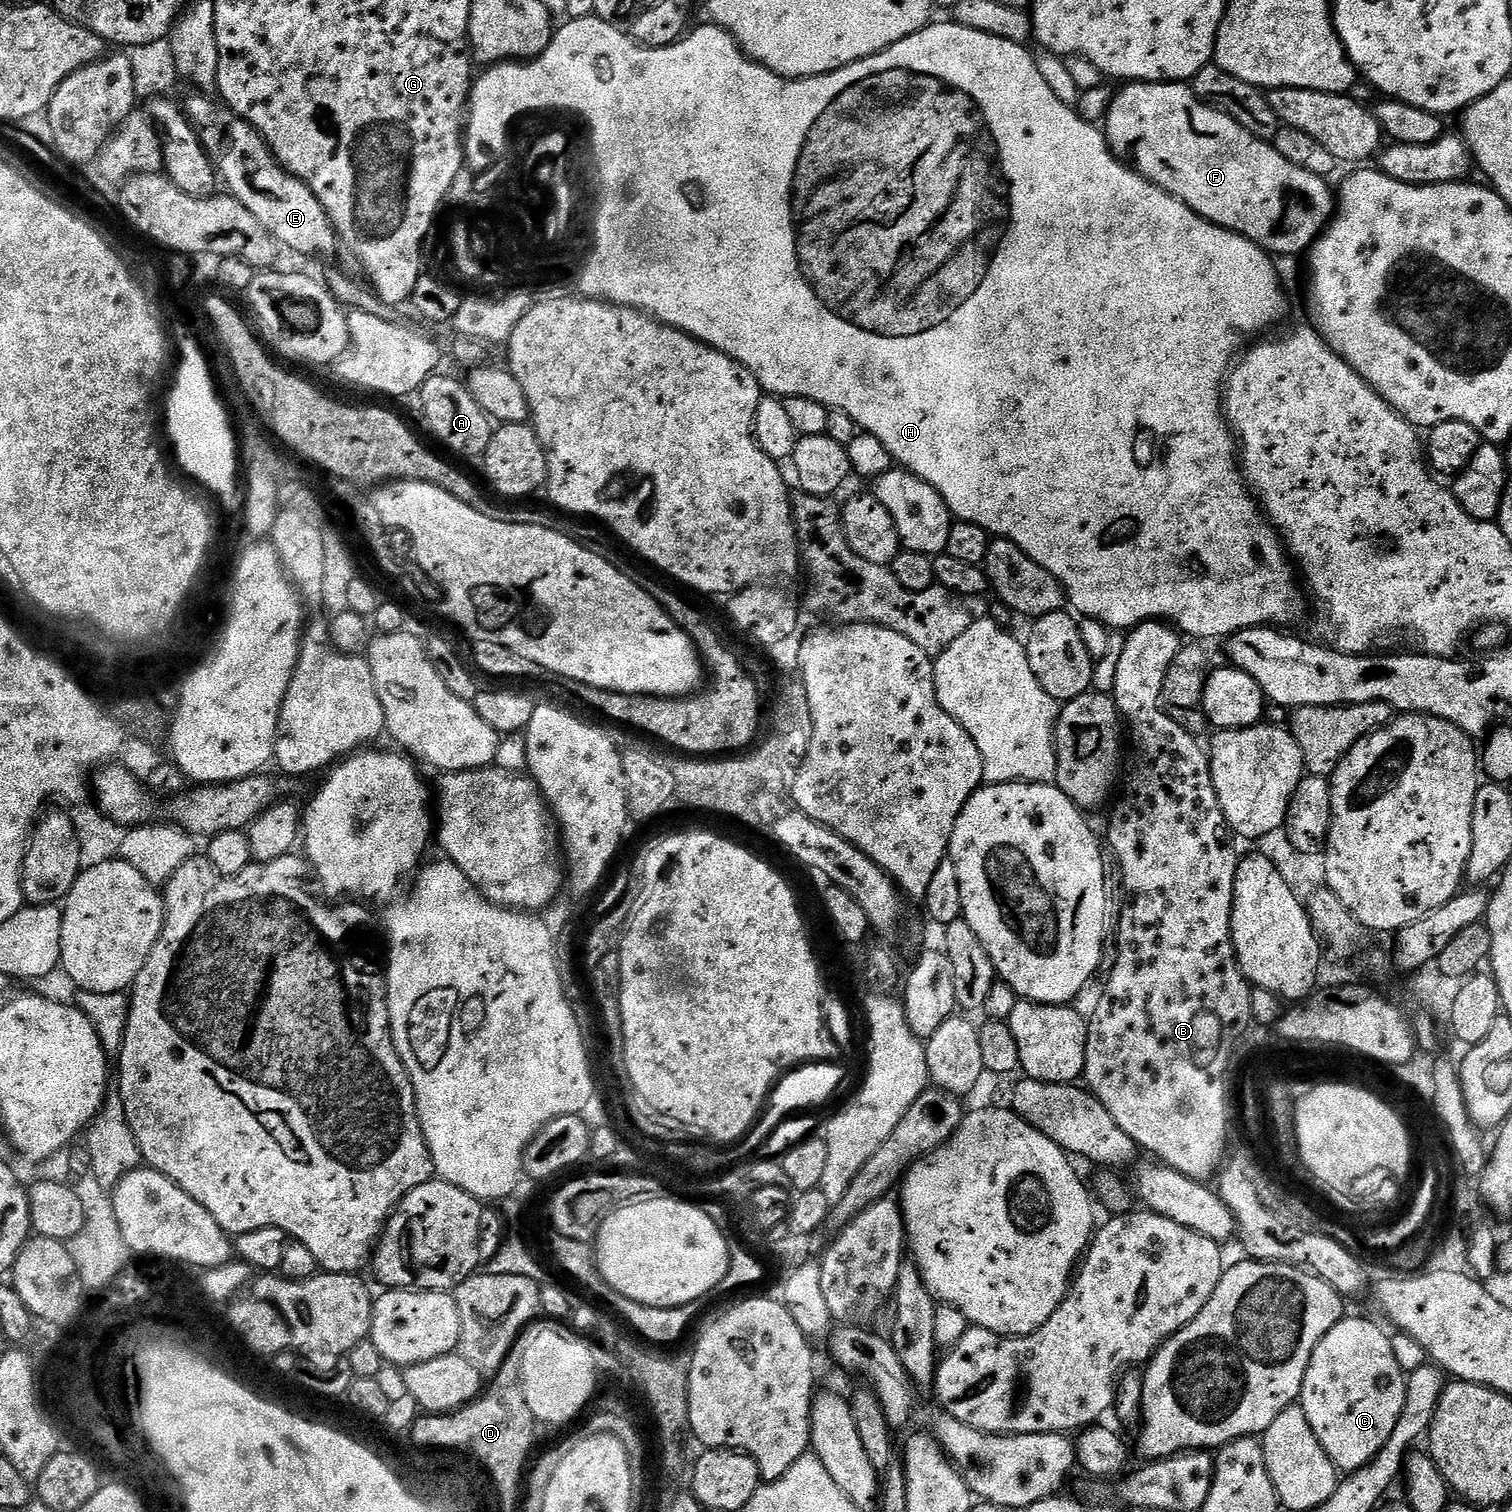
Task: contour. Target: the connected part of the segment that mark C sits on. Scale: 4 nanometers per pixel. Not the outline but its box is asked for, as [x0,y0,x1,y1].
[1298,1314,1407,1474]

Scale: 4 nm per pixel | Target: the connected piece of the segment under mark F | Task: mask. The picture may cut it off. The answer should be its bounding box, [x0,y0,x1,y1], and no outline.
[1102,82,1337,257]

